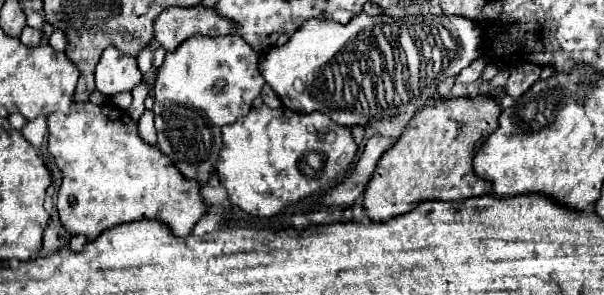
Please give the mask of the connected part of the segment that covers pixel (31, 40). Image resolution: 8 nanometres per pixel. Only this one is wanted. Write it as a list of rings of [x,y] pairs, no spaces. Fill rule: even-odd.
[[[24,27],[22,35],[20,35],[20,41],[28,47],[36,47],[36,45],[42,43],[42,35],[40,35],[40,31],[36,31],[32,27]]]

